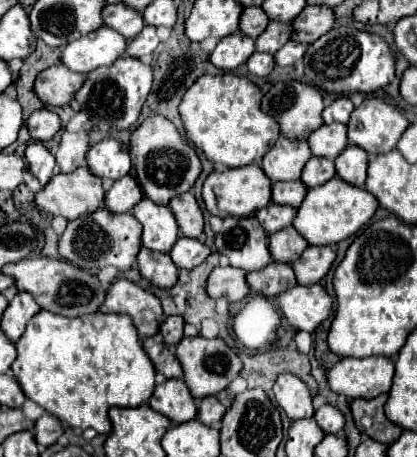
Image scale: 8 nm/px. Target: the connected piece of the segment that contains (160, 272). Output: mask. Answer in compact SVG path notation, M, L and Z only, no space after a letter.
M140 250L138 252L138 270L144 278L148 278L154 286L172 288L178 278L178 268L168 254L156 254L156 250Z

